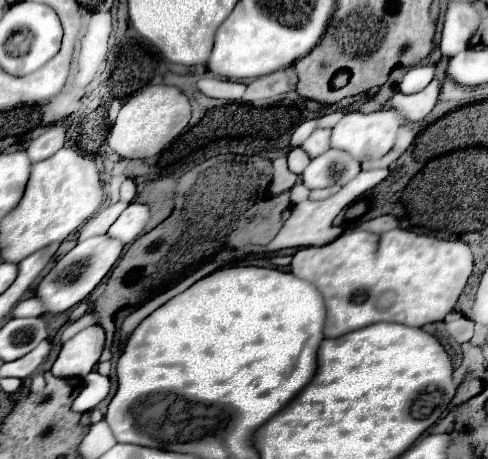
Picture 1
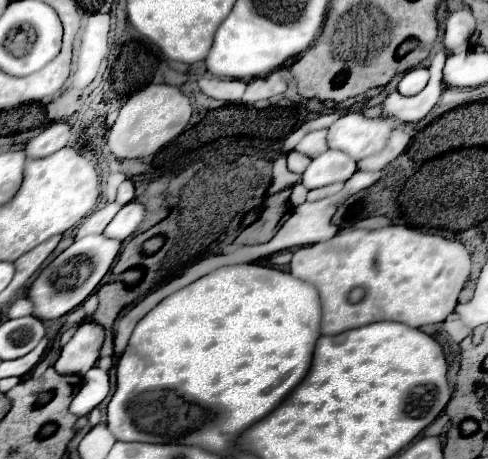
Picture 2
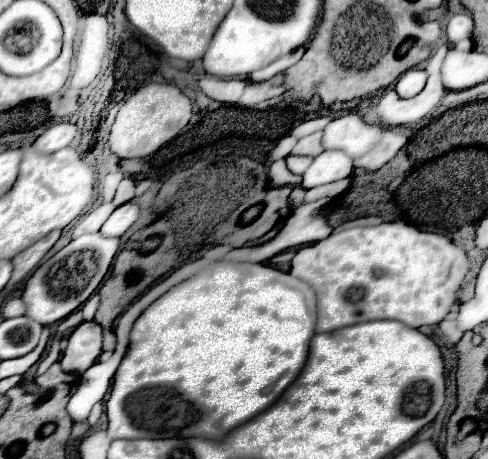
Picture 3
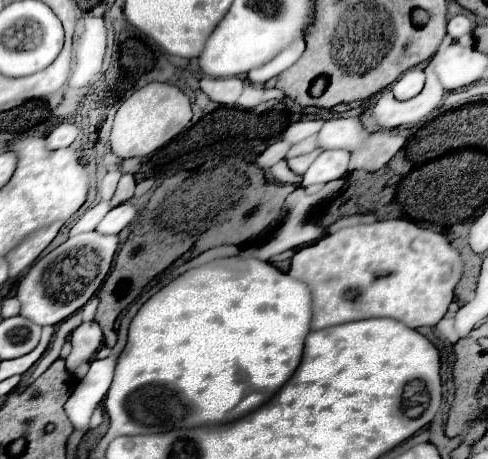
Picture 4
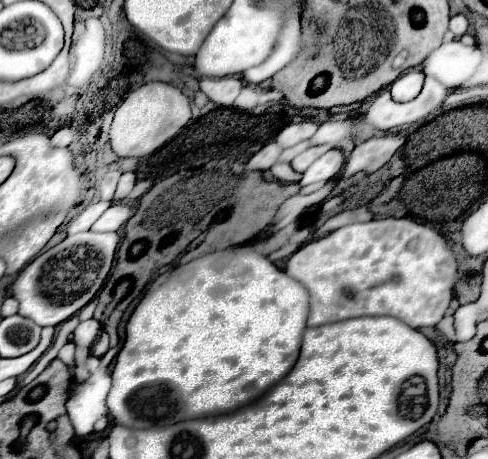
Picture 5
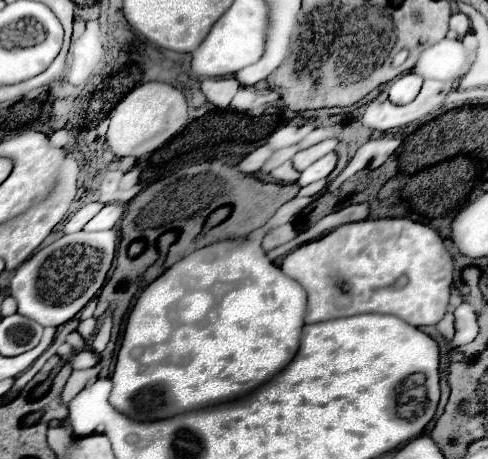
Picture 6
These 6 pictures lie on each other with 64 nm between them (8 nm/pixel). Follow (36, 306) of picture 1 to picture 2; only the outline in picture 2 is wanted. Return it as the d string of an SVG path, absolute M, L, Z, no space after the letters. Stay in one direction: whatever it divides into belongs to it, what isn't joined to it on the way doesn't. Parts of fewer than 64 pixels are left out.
M26 298L14 300L8 306L8 318L18 318L18 316L28 316L32 312L32 302L28 302Z

